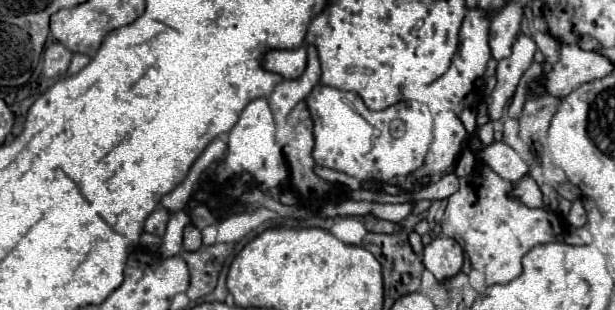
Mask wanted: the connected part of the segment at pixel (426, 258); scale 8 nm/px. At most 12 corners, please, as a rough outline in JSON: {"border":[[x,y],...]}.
{"border":[[435,238],[423,250],[423,266],[449,280],[463,266],[453,238]]}

